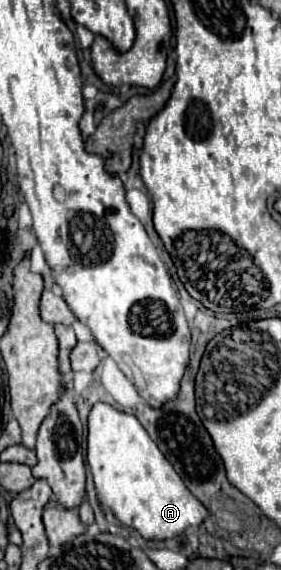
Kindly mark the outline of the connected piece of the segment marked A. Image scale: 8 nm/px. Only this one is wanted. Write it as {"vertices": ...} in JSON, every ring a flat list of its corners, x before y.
{"vertices":[[99,402,89,414,87,430,87,462,95,480,97,498,101,506,109,508,121,524,135,528,145,540,161,542,183,534,189,526,199,526,207,518,207,508,187,490,187,486,181,482,181,476,173,470,169,460,161,454,157,444,149,438,145,428,133,414,119,412,113,406]]}

